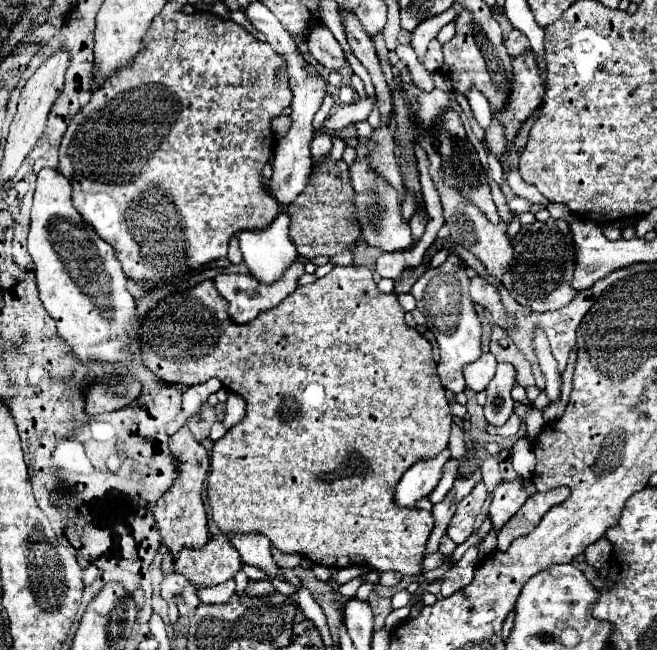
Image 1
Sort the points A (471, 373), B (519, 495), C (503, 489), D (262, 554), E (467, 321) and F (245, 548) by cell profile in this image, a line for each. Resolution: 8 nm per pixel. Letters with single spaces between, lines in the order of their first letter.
A
B C
D F
E

